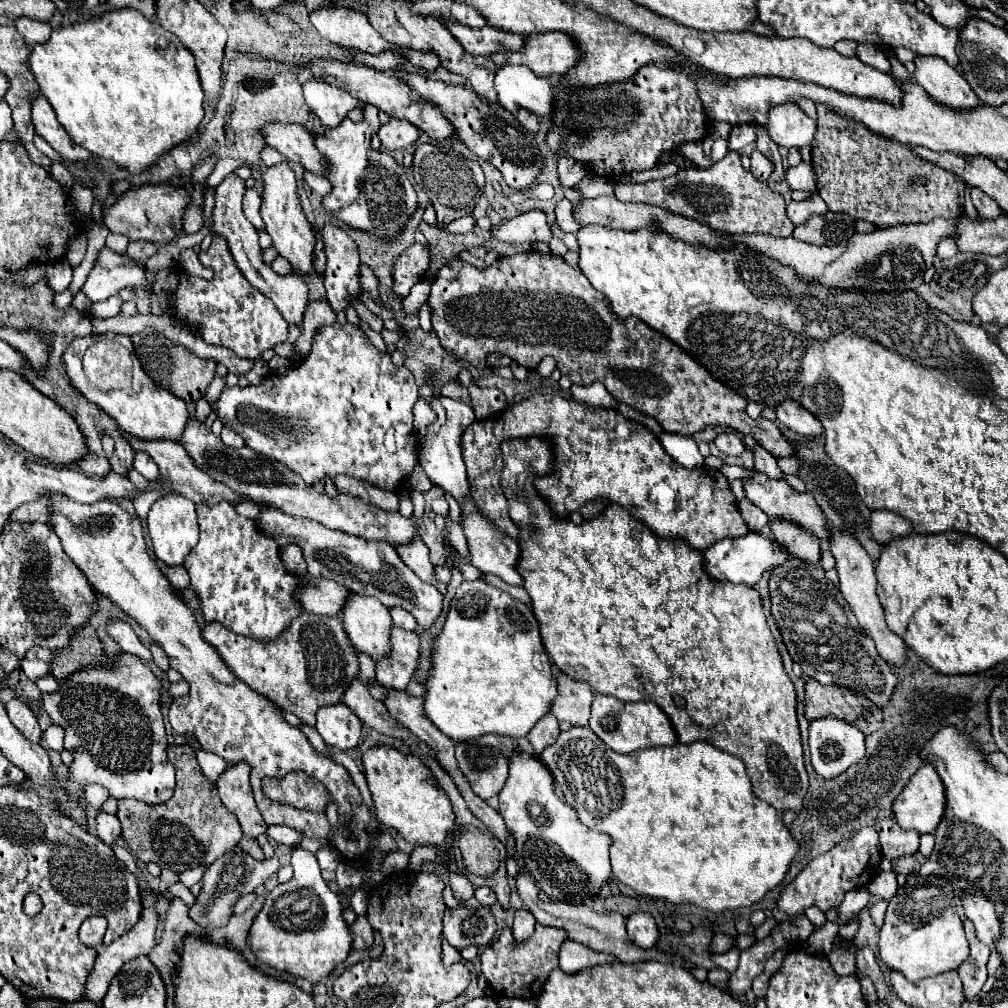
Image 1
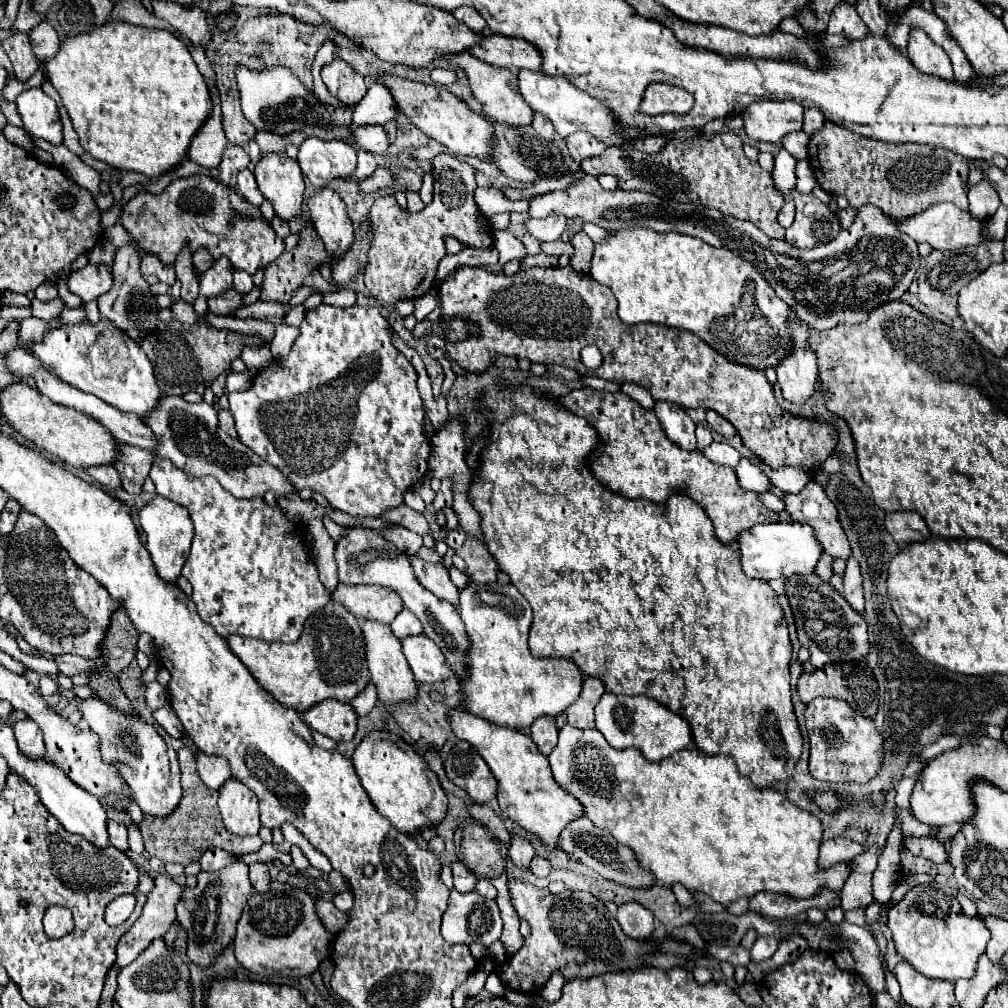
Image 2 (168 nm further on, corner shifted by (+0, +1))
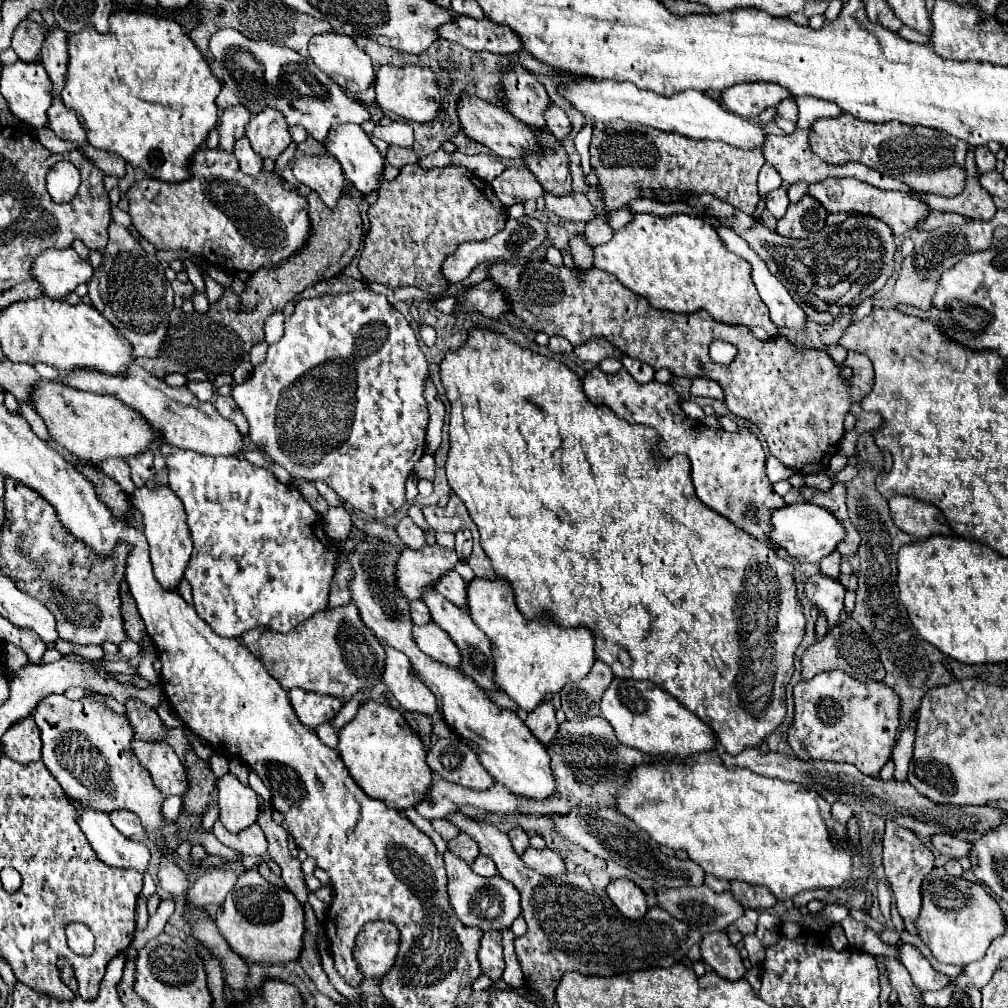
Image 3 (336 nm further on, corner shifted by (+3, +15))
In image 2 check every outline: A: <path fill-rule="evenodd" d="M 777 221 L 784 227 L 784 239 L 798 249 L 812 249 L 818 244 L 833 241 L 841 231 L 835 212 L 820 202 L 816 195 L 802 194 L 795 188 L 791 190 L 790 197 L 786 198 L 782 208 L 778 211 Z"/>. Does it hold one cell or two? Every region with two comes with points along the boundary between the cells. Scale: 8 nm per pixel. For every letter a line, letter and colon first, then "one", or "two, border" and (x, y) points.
A: two, border (790, 196), (794, 206), (794, 218), (784, 229)

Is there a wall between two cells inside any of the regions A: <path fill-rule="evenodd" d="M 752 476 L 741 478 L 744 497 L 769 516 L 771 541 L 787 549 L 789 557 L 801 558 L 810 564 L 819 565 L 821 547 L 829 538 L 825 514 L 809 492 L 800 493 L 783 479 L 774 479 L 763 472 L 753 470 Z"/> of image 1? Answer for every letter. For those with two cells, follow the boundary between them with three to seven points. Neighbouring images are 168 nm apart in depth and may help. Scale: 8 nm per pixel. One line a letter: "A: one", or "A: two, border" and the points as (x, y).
A: two, border (770, 518), (775, 516), (793, 520), (811, 531), (822, 543)

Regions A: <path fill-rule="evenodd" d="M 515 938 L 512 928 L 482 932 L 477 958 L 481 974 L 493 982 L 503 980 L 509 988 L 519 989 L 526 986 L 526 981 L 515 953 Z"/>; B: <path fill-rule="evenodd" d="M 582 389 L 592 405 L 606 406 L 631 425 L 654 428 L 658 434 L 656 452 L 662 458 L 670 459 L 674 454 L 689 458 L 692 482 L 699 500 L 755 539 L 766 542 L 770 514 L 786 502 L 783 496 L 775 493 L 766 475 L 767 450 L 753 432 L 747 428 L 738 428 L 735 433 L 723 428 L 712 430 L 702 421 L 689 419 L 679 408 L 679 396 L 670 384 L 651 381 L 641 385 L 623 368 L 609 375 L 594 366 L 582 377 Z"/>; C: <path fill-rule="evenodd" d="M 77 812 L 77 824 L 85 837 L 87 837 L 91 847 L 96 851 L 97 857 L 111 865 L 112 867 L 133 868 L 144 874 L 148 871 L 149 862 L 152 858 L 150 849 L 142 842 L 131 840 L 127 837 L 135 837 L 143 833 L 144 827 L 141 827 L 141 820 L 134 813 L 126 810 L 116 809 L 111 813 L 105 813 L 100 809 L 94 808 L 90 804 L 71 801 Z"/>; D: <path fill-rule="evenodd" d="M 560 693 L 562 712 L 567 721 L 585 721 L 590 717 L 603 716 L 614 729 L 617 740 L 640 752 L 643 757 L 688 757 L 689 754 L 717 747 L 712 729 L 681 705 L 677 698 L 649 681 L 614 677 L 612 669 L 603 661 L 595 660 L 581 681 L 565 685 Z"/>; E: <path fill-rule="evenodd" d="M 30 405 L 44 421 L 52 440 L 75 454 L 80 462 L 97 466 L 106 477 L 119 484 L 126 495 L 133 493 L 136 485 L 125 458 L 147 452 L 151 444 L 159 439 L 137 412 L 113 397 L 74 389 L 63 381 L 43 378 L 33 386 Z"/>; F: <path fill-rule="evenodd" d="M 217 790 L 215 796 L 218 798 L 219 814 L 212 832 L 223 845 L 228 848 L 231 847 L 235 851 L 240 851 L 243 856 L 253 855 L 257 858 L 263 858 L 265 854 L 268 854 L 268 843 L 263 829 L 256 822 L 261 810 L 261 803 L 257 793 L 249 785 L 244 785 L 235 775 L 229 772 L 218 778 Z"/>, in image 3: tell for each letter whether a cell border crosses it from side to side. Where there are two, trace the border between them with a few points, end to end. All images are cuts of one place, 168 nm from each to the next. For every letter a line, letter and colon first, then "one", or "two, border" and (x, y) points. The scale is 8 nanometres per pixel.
A: two, border (500, 931), (504, 960), (500, 979)
B: one
C: two, border (108, 813), (110, 822), (126, 837)
D: two, border (614, 677), (601, 694), (599, 701), (600, 715)
E: two, border (124, 459), (118, 456), (108, 456), (95, 465)
F: two, border (218, 818), (226, 828), (233, 832), (255, 822)

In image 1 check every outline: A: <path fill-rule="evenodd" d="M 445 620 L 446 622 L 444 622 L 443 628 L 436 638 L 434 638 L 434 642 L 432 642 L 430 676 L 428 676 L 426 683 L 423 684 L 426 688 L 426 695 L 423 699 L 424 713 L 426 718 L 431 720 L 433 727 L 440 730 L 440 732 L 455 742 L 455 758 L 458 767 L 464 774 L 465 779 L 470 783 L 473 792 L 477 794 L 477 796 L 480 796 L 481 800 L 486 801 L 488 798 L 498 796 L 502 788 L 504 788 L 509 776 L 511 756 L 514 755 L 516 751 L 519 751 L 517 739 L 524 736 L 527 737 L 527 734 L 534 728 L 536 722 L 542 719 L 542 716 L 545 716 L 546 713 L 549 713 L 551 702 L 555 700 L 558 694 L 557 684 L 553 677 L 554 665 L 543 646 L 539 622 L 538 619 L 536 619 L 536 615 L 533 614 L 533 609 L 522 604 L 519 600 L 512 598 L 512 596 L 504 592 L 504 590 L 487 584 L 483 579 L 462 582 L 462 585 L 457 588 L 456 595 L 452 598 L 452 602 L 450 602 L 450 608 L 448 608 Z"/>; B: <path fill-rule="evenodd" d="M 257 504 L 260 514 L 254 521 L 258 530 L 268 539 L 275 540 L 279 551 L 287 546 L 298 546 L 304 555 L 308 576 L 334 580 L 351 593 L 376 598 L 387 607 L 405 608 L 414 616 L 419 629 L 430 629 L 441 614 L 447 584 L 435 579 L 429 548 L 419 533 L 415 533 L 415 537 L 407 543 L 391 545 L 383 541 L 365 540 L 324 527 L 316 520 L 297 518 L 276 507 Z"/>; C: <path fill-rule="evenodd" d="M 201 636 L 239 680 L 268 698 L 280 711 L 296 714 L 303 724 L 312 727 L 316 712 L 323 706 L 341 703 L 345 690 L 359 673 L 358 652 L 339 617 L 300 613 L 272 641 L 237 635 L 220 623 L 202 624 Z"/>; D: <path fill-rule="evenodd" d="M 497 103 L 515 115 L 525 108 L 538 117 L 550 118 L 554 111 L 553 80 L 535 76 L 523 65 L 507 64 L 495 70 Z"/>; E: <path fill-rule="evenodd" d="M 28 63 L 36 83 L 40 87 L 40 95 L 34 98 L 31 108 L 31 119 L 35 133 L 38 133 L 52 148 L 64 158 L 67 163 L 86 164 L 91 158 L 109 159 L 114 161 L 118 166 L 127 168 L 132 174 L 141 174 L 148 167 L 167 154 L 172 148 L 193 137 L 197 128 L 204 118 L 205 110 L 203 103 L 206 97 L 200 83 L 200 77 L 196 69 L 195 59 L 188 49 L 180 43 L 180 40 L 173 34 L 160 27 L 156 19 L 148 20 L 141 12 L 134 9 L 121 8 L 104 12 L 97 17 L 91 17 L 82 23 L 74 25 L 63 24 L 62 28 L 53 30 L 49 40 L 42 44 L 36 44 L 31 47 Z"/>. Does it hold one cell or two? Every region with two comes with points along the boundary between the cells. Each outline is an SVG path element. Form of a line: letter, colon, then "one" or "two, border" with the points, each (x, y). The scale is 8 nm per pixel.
A: two, border (517, 738), (500, 733), (486, 733), (463, 742), (455, 743)
B: two, border (394, 545), (393, 547), (397, 555), (422, 580), (431, 583), (442, 595)
C: one
D: one
E: two, border (40, 95), (49, 103), (57, 121), (71, 139), (83, 147), (92, 157)

